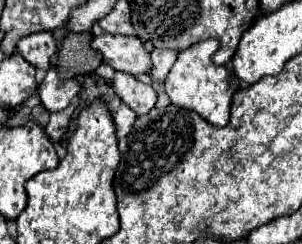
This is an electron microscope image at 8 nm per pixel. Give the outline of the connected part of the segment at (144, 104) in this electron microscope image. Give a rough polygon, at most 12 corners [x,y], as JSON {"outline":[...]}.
{"outline":[[116,71],[116,95],[136,111],[148,113],[156,103],[152,85]]}

